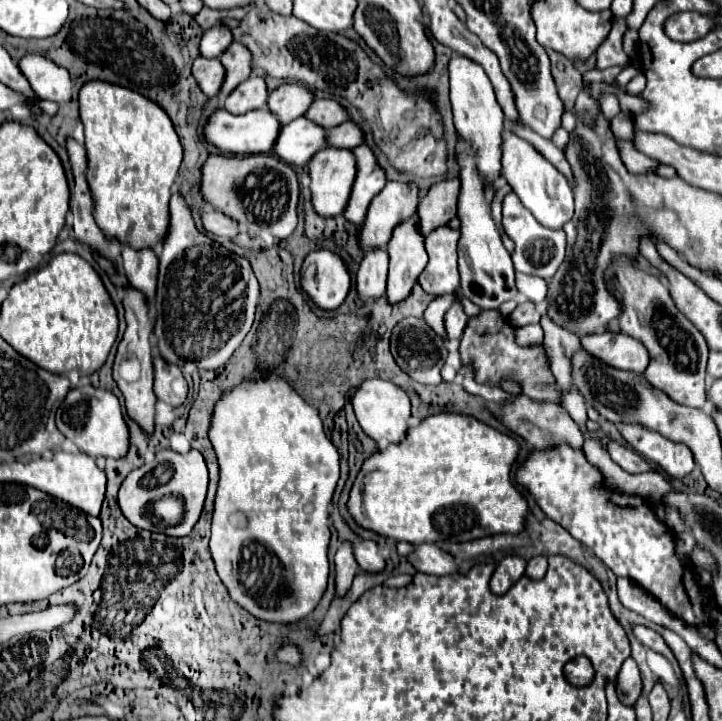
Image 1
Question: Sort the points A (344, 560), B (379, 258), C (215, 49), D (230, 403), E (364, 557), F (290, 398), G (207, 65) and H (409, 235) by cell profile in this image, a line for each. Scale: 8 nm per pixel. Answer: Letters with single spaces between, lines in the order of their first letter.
A
B
C
D F
E
G
H

